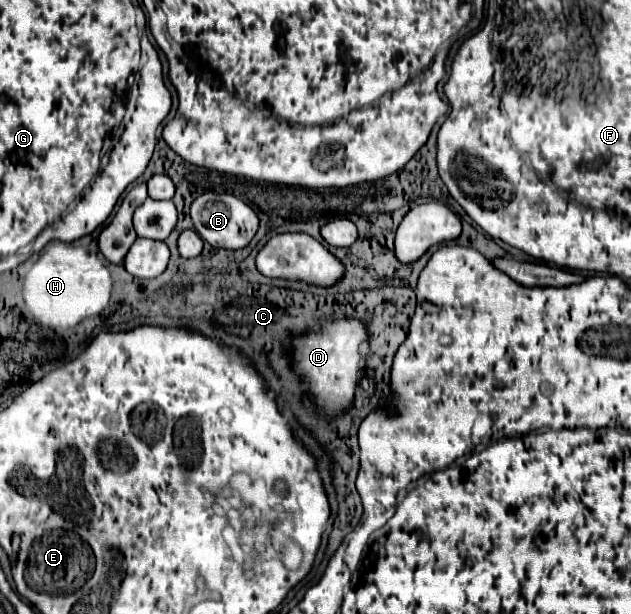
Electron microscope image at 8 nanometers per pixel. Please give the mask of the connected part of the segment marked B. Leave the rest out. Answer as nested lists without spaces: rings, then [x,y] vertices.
[[[204,193],[194,199],[190,215],[198,235],[204,237],[212,247],[220,247],[220,249],[244,249],[254,239],[260,225],[256,211],[234,195]]]

